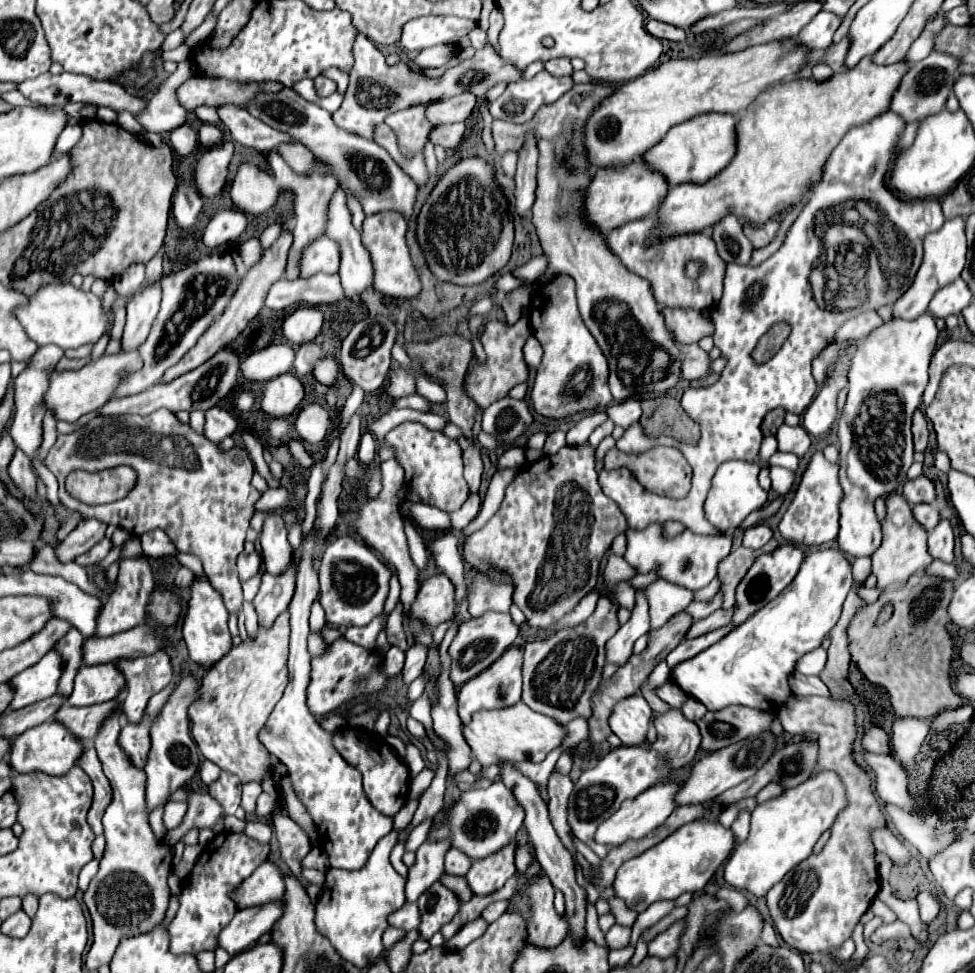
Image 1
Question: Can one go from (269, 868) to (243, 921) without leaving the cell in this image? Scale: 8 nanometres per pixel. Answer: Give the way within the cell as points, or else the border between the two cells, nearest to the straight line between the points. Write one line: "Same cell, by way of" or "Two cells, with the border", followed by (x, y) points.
Two cells, with the border (239, 909), (249, 908), (252, 906), (263, 906), (264, 904), (283, 898)

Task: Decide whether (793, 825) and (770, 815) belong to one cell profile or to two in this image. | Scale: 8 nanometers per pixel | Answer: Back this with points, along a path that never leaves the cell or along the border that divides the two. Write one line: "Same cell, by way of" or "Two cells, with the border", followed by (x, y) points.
Same cell, by way of (782, 816)

